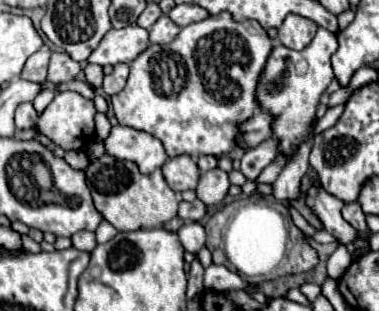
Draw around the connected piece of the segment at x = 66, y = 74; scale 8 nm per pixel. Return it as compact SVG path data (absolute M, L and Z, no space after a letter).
M65 51L61 53L53 53L51 55L51 63L49 63L49 77L47 81L51 83L61 83L61 81L71 81L79 75L81 65L77 61L73 61Z

